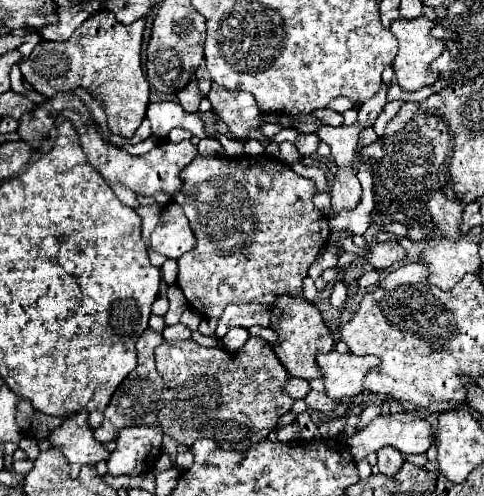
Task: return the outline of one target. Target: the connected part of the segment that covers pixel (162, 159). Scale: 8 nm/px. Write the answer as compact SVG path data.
M62 110L60 116L64 116L66 120L74 122L74 128L80 136L80 146L84 150L84 154L88 156L88 162L92 164L92 168L100 172L100 176L110 182L110 184L122 184L126 188L130 188L136 196L154 196L156 192L164 192L168 196L174 196L174 192L182 190L182 178L180 172L182 168L186 168L196 156L198 150L190 140L184 142L168 142L168 140L160 140L154 150L150 150L148 154L142 156L130 156L128 152L120 150L120 148L112 148L110 144L106 144L102 140L102 136L98 132L94 132L94 128L90 128L90 124L82 124L80 112L74 110Z

